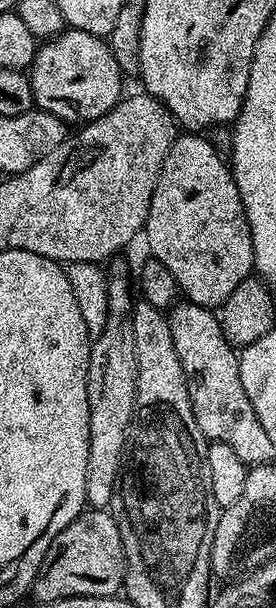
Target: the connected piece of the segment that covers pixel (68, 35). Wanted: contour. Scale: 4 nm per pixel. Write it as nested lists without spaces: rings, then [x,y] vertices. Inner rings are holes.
[[[65,29],[55,41],[41,42],[32,58],[30,78],[35,106],[65,125],[92,123],[110,113],[122,98],[122,72],[114,53],[101,36],[85,31]]]

